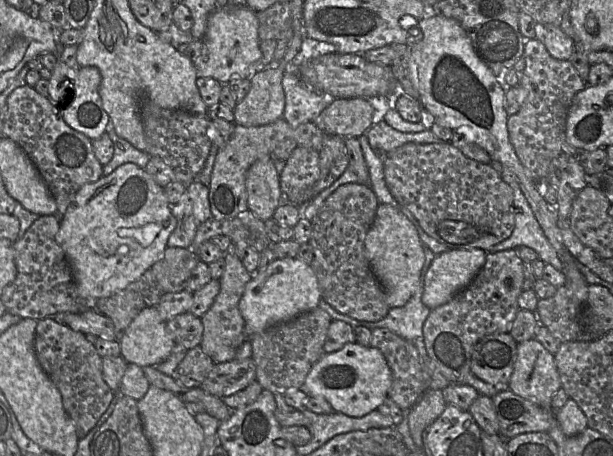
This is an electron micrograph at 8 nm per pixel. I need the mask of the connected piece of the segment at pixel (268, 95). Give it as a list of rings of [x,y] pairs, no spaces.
[[[279,45],[269,65],[249,79],[250,90],[233,109],[235,124],[262,126],[283,118],[285,93],[282,79],[290,63],[283,60],[287,45]]]

